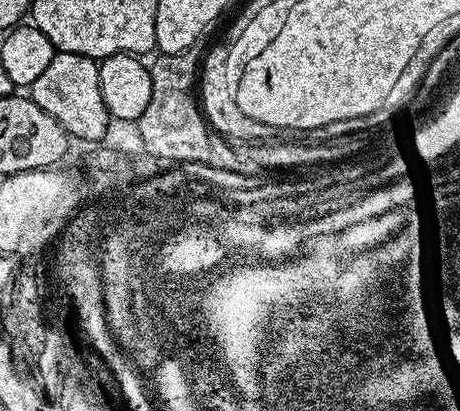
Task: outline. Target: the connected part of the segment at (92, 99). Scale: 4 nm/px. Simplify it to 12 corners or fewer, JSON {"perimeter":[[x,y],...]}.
{"perimeter":[[55,53],[28,95],[75,140],[111,117],[95,60]]}

